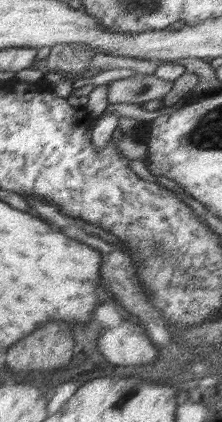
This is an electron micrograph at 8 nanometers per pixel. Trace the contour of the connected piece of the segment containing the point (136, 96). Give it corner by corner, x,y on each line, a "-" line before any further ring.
136,73
127,79
117,79
109,83
107,101
114,103
133,103
142,105
147,101
163,100
174,83
157,79
153,74

